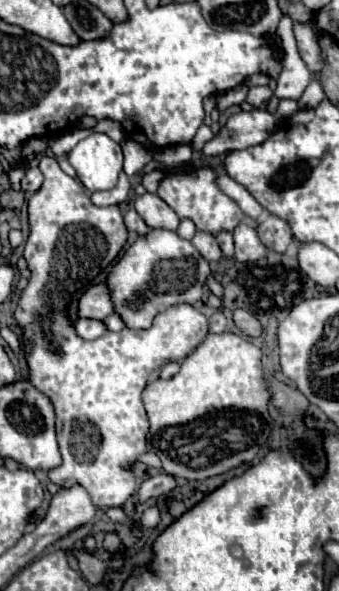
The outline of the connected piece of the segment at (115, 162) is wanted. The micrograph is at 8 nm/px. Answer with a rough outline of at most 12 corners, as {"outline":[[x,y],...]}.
{"outline":[[93,132],[69,152],[87,190],[111,190],[123,152]]}

